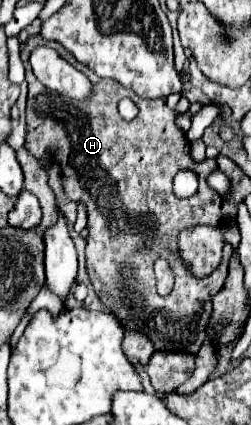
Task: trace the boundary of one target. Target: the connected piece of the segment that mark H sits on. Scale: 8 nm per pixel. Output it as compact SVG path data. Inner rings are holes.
M39 34L30 37L20 52L20 57L25 67L25 80L29 83L29 97L27 97L27 135L25 135L25 147L35 157L51 157L55 163L63 169L63 185L65 195L73 201L85 203L87 211L87 273L93 281L93 287L97 295L103 301L103 307L111 311L125 329L135 329L139 333L145 333L157 351L175 351L175 353L193 353L197 355L203 341L205 341L205 329L211 315L211 297L221 289L227 277L227 263L231 259L233 247L225 243L223 247L223 261L221 265L203 279L193 277L183 261L177 255L177 235L181 229L197 225L197 223L209 223L219 225L221 223L221 197L213 189L209 189L205 177L217 169L217 163L213 159L205 159L203 163L195 163L189 155L189 141L185 139L185 133L177 129L175 125L175 113L165 105L165 99L143 99L121 87L119 83L111 79L99 79L89 67L79 63L60 43L47 41L39 43ZM38 46L48 46L69 61L75 69L79 69L83 75L89 77L93 83L93 95L83 101L65 99L57 93L47 93L45 85L37 83L37 77L33 75L29 63L31 52ZM123 91L123 97L133 99L139 105L139 117L133 121L121 119L117 107L115 107L115 93ZM181 169L193 169L199 177L199 189L195 195L181 199L173 193L173 177ZM165 257L173 269L175 275L175 287L167 297L159 297L155 289L155 275L153 275L153 263Z

